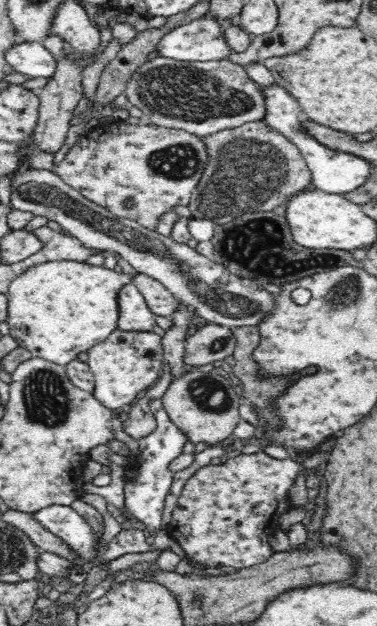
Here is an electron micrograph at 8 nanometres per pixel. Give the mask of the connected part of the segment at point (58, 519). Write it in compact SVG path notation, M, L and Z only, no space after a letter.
M50 505L33 512L31 517L41 527L45 527L47 531L51 531L71 547L80 551L85 557L84 560L80 560L81 564L97 555L94 549L96 536L91 531L90 525L72 506Z

